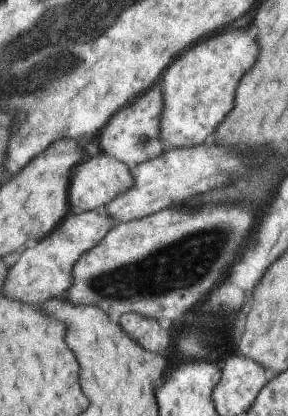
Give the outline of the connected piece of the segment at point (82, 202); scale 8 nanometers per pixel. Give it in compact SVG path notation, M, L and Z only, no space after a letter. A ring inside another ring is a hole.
M97 153L95 157L91 157L83 165L79 165L75 175L71 177L71 189L69 189L71 211L69 213L71 215L83 215L83 213L89 213L89 211L97 211L97 209L109 205L119 195L127 193L133 185L135 185L135 177L133 177L129 165L125 165L117 157Z

